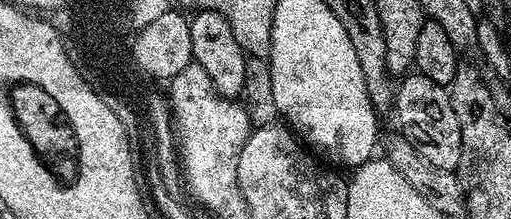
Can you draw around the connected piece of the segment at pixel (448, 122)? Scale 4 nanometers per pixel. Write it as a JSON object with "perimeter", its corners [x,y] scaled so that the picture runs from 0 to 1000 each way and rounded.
{"perimeter":[[[800,333],[781,365],[771,416],[771,530],[783,566],[785,616],[810,662],[826,726],[857,772],[892,781],[904,717],[904,607],[896,589],[896,534],[885,493],[875,411],[863,384],[841,370],[832,342]]]}

